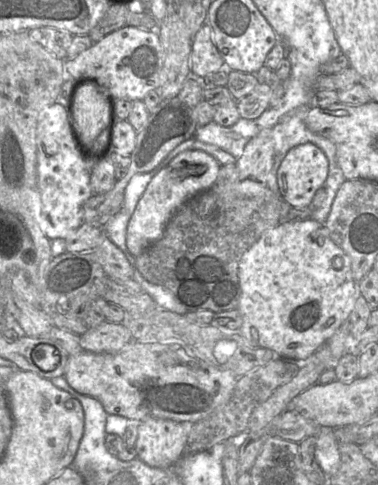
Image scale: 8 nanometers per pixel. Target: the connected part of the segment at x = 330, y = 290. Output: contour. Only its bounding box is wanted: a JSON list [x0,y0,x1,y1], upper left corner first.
[238,219,358,361]

